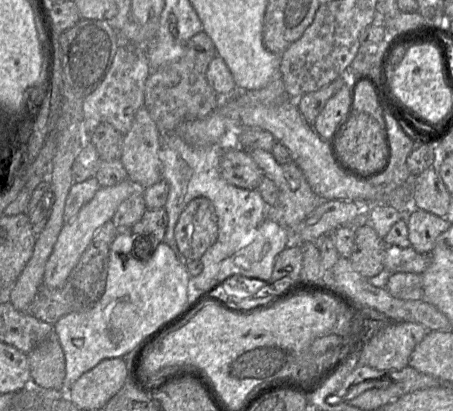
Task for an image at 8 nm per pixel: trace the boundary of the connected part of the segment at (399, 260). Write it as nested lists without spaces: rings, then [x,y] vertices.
[[[387,246],[385,249],[384,269],[390,273],[422,274],[429,265],[430,255],[419,254],[411,246]]]

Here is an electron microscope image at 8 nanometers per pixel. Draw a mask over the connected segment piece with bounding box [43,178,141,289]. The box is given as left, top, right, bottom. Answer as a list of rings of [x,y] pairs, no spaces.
[[[129,178],[114,186],[101,186],[93,198],[79,210],[76,216],[64,223],[47,260],[43,275],[43,285],[52,289],[62,288],[98,229],[112,219],[118,206],[125,199],[140,190],[139,186]]]

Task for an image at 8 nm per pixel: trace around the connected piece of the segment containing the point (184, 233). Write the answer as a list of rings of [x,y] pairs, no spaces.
[[[206,197],[193,199],[176,223],[175,240],[179,252],[189,261],[200,259],[218,237],[218,217]]]

